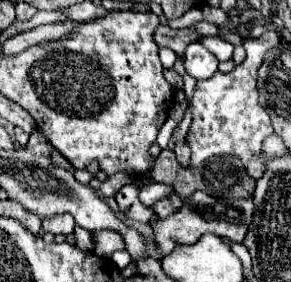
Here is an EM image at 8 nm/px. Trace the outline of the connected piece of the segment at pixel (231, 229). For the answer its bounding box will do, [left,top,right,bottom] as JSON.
[149,192,253,254]

